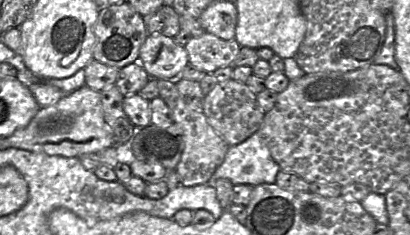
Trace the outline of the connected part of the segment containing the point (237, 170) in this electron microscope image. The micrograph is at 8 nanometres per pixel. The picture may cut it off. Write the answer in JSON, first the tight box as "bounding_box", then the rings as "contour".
{"bounding_box":[209,132,280,187],"contour":[[[257,132],[240,144],[229,146],[221,165],[215,170],[209,185],[214,187],[217,179],[225,178],[233,185],[272,184],[280,167]]]}

